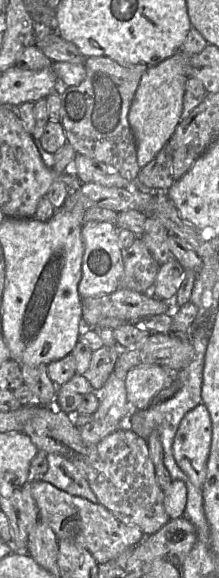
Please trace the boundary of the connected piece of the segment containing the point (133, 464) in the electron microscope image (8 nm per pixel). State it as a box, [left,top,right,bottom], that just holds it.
[22,405,171,535]

